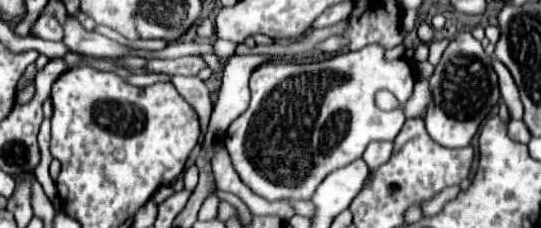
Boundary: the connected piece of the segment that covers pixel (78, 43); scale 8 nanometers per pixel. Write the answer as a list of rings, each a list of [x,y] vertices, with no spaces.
[[[67,16],[63,22],[63,44],[77,54],[85,56],[101,56],[101,58],[111,58],[111,56],[125,56],[127,46],[97,34],[97,32],[87,32],[77,16]]]

